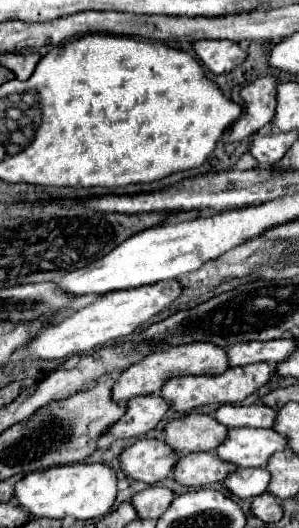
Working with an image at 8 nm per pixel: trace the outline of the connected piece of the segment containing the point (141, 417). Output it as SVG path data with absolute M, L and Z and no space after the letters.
M159 394L137 396L125 404L125 414L107 428L105 436L111 434L115 438L133 438L147 434L169 410L169 404Z

